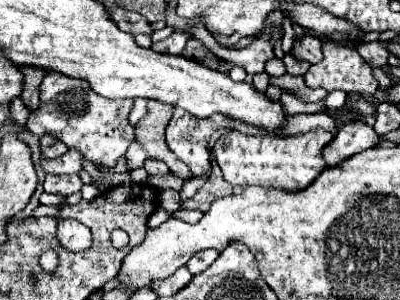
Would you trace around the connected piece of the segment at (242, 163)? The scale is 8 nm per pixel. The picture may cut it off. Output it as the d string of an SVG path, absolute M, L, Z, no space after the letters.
M324 129L292 137L270 137L270 135L248 137L238 131L230 131L216 141L212 153L216 157L218 167L222 169L224 179L230 185L242 185L242 187L258 185L266 189L284 189L288 193L296 193L300 189L306 189L326 169L322 149L332 139L334 135Z

